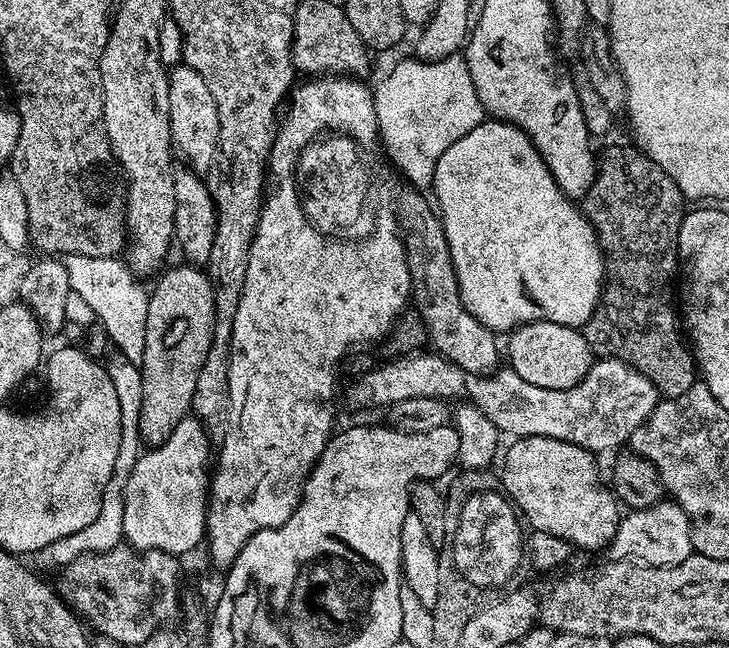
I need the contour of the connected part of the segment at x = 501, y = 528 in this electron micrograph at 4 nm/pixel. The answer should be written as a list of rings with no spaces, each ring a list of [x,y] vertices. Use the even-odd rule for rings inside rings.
[[[503,491],[475,492],[460,507],[456,527],[450,536],[452,564],[473,589],[500,588],[520,568],[526,556],[526,536],[520,533],[522,520]]]

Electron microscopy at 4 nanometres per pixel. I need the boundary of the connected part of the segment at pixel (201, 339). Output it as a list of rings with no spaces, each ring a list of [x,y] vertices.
[[[188,262],[182,264],[181,268],[169,267],[155,281],[157,284],[150,288],[148,297],[146,350],[140,364],[140,438],[148,446],[166,442],[174,426],[178,426],[178,422],[193,411],[192,399],[196,397],[198,374],[202,370],[202,362],[206,362],[206,354],[210,354],[216,325],[214,290],[207,271]]]

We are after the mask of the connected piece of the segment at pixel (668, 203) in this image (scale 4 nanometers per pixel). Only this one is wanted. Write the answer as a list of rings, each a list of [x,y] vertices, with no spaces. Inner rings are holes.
[[[631,147],[612,148],[599,157],[596,177],[582,201],[582,216],[596,232],[596,243],[604,254],[605,271],[604,290],[596,313],[584,323],[582,331],[597,357],[629,364],[656,387],[661,397],[671,398],[686,394],[690,386],[698,383],[696,358],[682,335],[682,328],[676,325],[678,308],[672,305],[672,275],[678,272],[676,236],[684,220],[686,198],[662,166],[645,156],[639,147]]]

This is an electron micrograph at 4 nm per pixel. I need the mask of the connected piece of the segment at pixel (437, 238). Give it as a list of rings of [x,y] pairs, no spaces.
[[[416,190],[401,191],[398,196],[398,203],[395,205],[396,216],[399,220],[399,228],[404,240],[404,253],[410,270],[410,282],[412,283],[411,303],[418,314],[422,314],[422,322],[426,322],[426,330],[431,347],[448,360],[454,361],[460,368],[477,374],[491,374],[497,371],[502,360],[502,348],[496,345],[497,333],[487,328],[466,306],[460,297],[458,290],[458,278],[454,270],[454,262],[450,258],[450,246],[446,242],[444,226],[440,222],[439,215],[434,211],[427,195]]]

